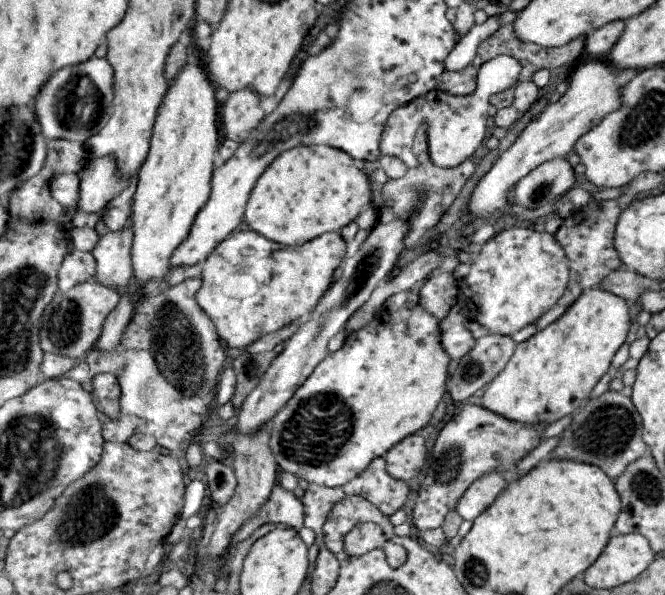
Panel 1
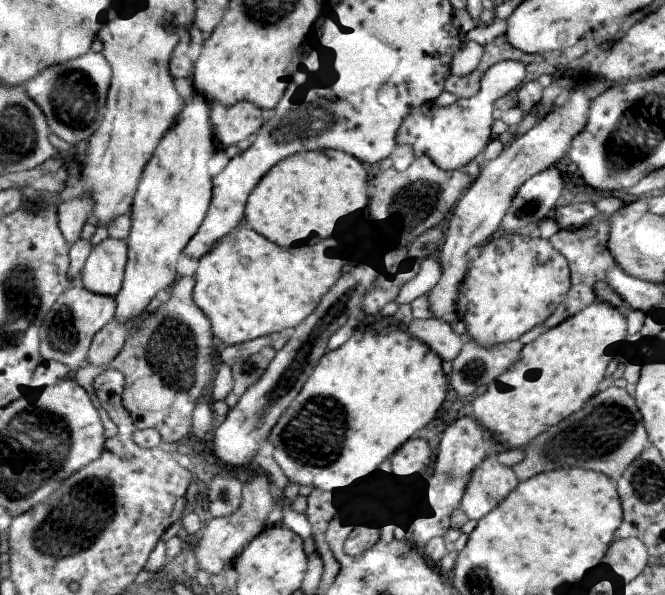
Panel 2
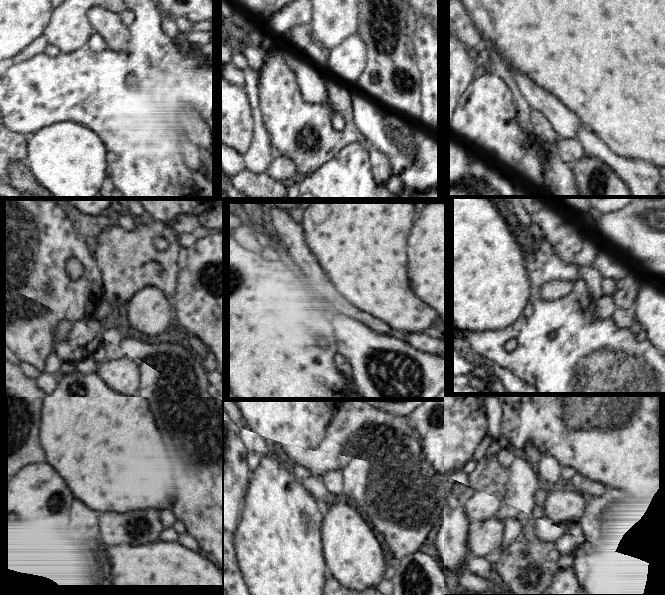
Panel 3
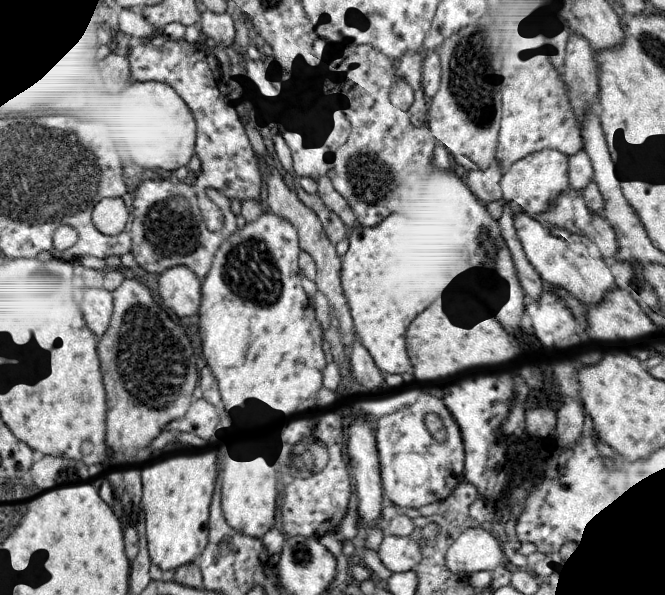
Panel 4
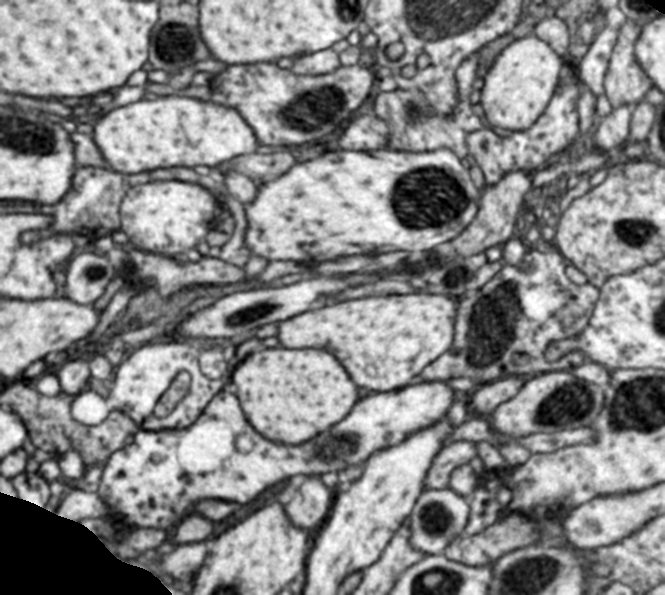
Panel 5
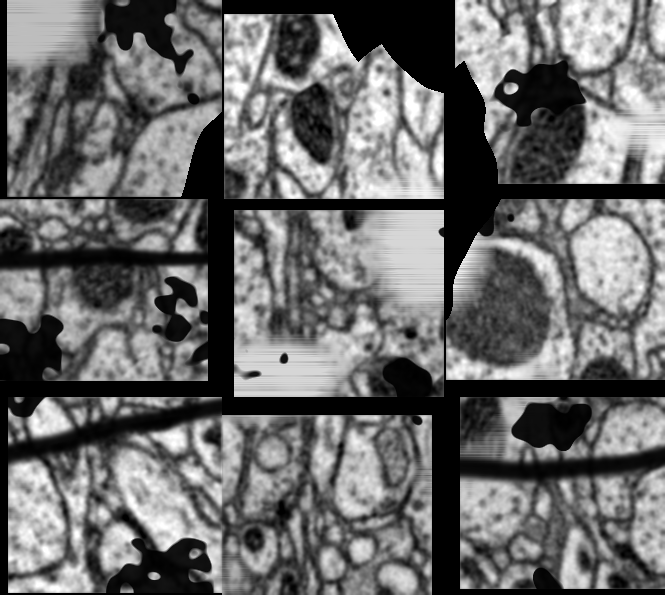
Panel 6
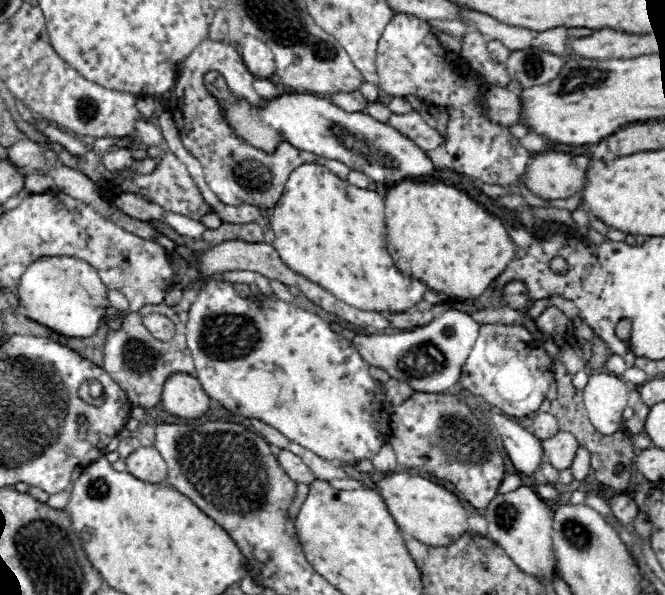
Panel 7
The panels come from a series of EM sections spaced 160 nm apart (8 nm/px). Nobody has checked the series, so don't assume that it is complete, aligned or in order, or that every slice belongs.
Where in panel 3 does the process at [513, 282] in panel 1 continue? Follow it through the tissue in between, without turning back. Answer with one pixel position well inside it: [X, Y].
[352, 553]

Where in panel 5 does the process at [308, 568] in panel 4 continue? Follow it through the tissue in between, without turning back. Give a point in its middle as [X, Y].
[87, 277]

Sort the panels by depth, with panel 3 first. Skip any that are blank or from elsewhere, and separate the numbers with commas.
3, 7, 4, 6, 5, 1, 2

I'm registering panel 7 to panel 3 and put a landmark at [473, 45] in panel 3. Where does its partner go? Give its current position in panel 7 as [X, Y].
[368, 1]

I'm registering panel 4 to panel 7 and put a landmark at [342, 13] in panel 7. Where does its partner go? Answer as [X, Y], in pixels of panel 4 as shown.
[524, 105]

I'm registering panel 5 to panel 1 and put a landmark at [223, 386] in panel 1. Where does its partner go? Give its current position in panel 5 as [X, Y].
[483, 278]

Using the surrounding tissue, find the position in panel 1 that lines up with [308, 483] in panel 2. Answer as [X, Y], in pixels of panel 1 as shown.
[308, 483]

